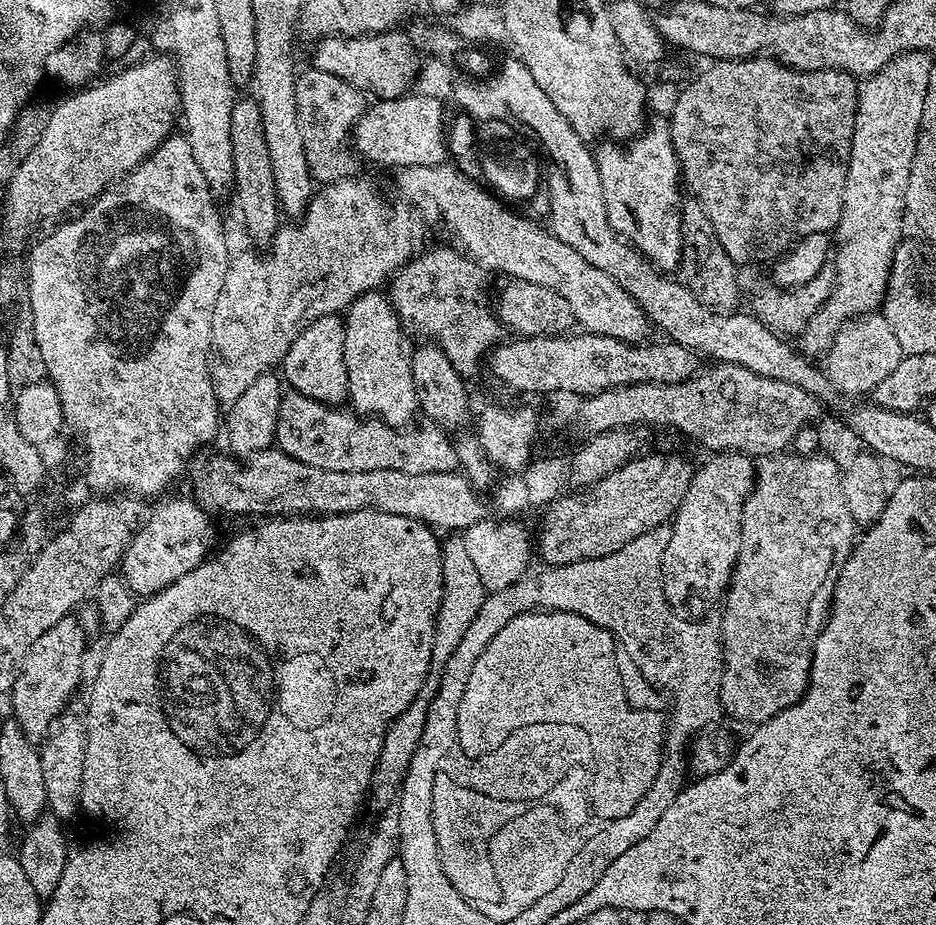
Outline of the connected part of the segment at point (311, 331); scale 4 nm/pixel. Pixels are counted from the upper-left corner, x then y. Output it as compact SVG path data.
M339 315L323 316L315 320L288 348L282 358L282 376L295 391L333 406L349 399L347 366L347 327Z

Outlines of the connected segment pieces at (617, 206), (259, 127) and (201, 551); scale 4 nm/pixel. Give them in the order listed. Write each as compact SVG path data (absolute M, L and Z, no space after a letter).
M671 127L651 128L625 144L604 142L600 149L595 149L594 155L605 180L607 220L611 227L625 241L644 252L654 264L668 269L674 267L680 255L686 252L684 214L680 200L682 165L672 140Z
M244 98L237 99L232 115L232 153L236 158L234 185L240 190L244 224L248 227L249 234L256 240L272 242L282 227L282 209L278 186L274 184L272 147L268 144L264 113L261 105L256 100L255 102Z
M168 500L133 535L132 543L124 552L122 573L141 597L155 596L163 588L178 582L182 574L190 574L190 570L209 559L210 553L217 547L215 544L216 528L194 501Z

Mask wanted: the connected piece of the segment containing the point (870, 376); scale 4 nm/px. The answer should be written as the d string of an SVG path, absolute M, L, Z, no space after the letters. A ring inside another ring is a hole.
M865 314L849 323L841 331L835 345L836 380L848 392L872 394L887 375L903 362L906 344L896 328L881 314Z

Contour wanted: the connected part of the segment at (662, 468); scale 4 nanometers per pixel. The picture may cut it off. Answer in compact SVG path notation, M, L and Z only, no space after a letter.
M656 452L653 456L644 456L645 454L637 455L635 458L628 461L621 468L616 468L604 480L598 481L597 484L592 485L591 488L583 489L579 492L574 492L566 496L560 497L555 504L547 509L548 518L544 524L544 534L538 538L538 556L544 559L543 563L548 566L555 566L558 564L569 564L570 562L578 562L579 560L589 560L590 558L602 558L614 554L618 550L625 548L631 540L638 538L642 534L646 534L651 528L659 528L667 525L669 521L675 517L676 511L682 506L682 502L688 494L688 487L692 484L692 477L694 475L694 464L687 460L684 456L675 456L672 452Z

